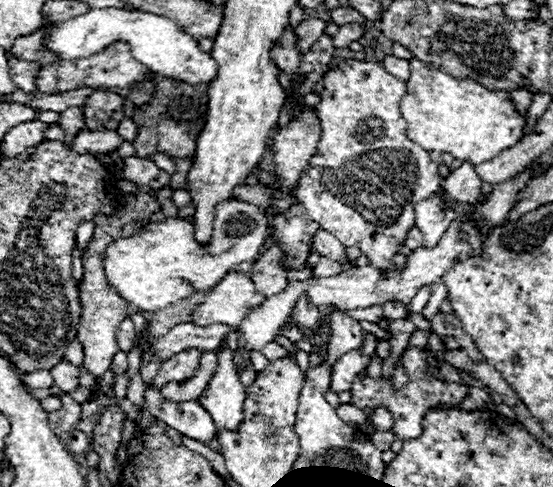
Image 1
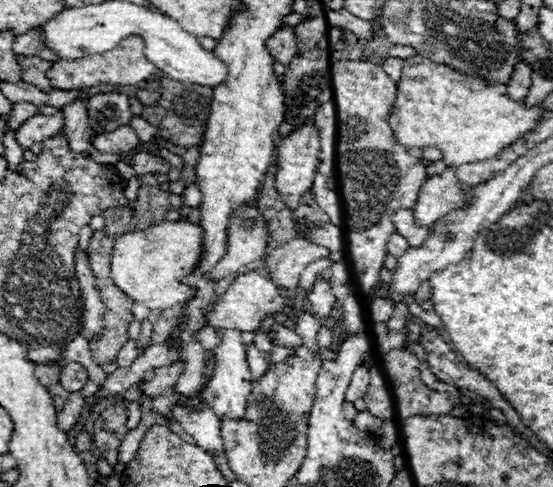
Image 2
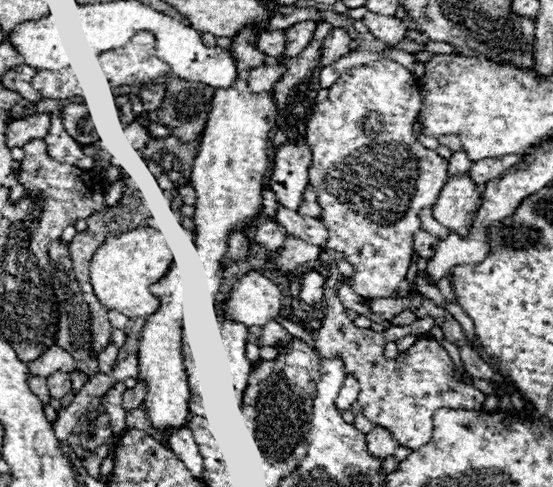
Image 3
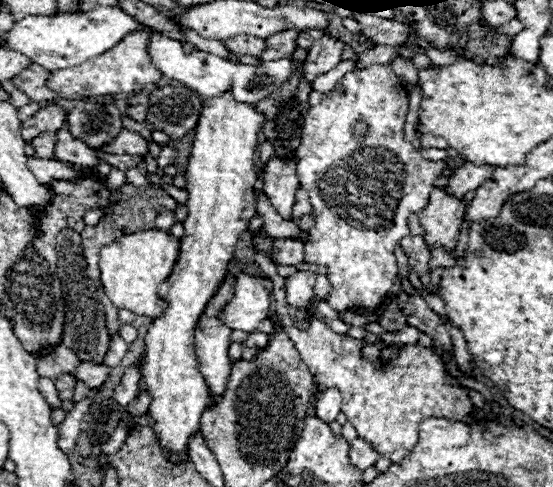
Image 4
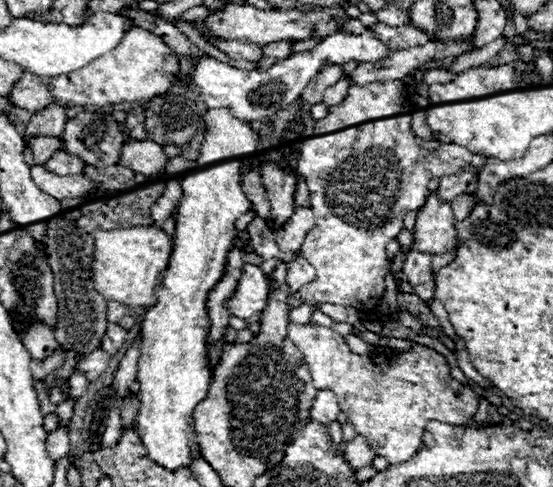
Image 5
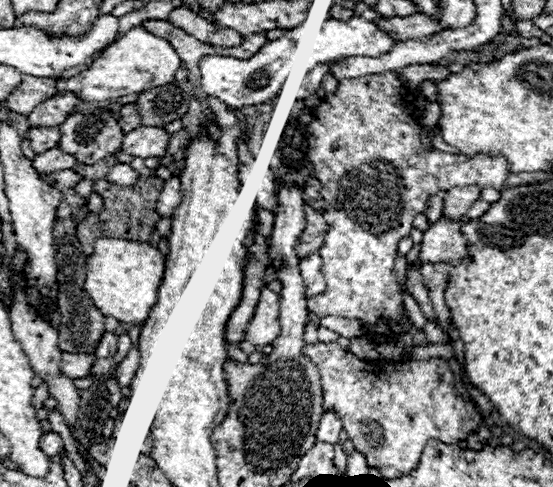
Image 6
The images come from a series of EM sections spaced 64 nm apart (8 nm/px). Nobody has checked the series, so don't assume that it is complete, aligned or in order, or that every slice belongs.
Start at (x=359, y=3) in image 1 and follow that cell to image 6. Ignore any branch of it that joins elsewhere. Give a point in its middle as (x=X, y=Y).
(x=389, y=6)

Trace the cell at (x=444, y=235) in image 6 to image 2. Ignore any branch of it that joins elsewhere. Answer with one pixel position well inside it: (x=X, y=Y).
(x=442, y=194)

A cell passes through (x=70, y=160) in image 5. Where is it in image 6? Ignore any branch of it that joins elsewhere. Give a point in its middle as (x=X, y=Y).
(x=52, y=161)

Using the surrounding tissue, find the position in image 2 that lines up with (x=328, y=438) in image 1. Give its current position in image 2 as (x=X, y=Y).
(x=341, y=442)

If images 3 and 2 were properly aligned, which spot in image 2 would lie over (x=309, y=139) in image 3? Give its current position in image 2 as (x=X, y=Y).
(x=314, y=140)

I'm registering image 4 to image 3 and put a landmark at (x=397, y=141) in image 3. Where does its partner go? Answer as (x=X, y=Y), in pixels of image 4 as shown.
(x=387, y=145)

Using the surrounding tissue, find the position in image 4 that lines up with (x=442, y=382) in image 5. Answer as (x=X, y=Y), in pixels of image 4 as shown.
(x=440, y=384)

